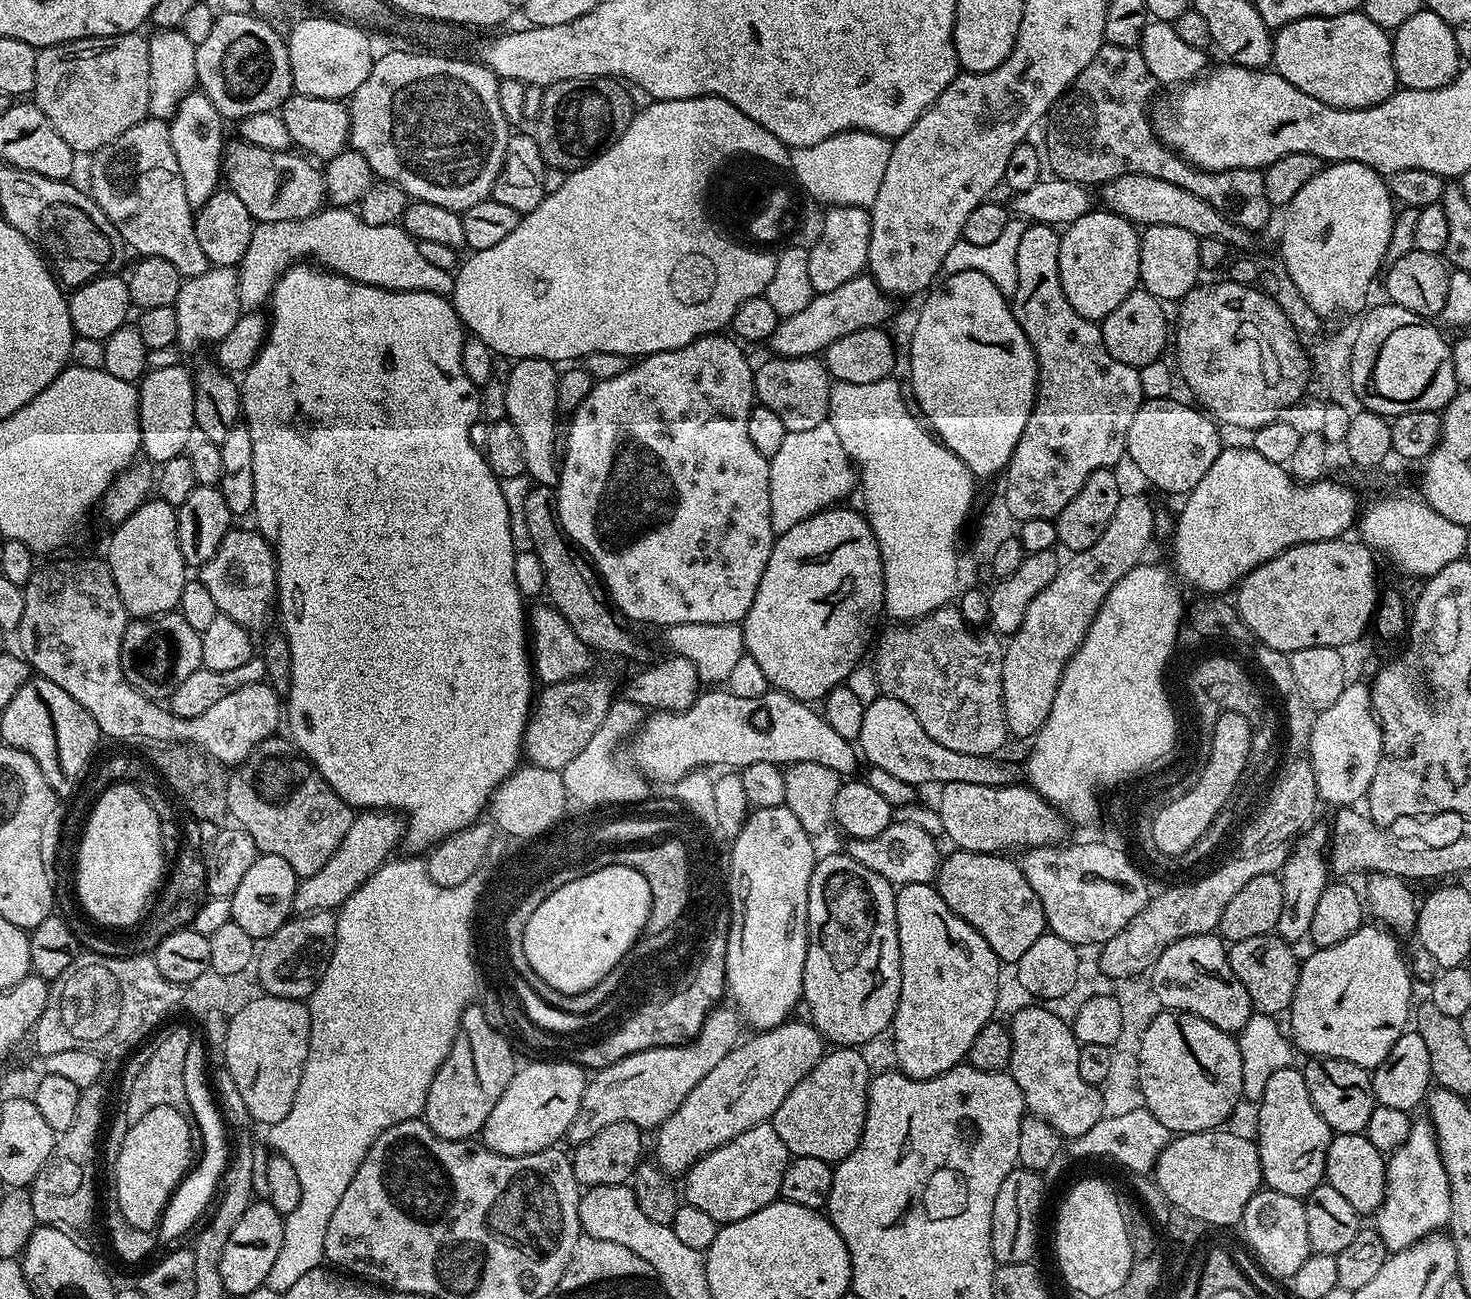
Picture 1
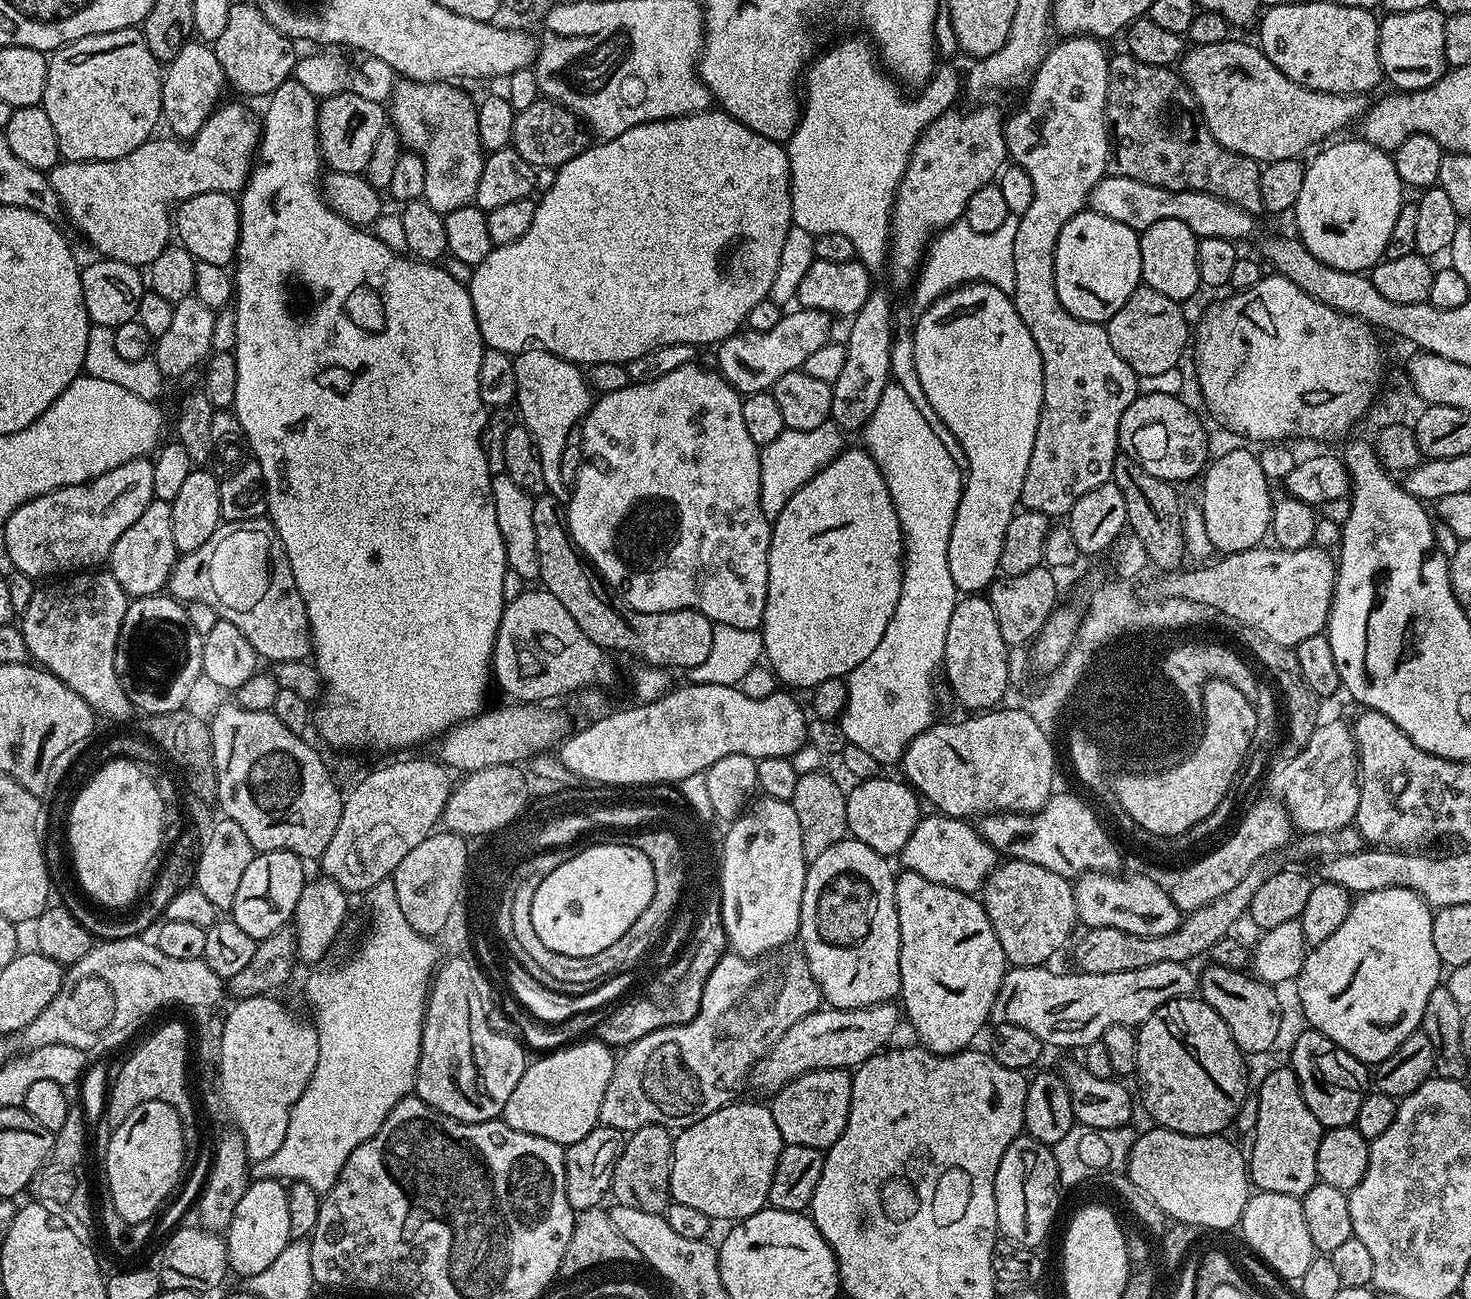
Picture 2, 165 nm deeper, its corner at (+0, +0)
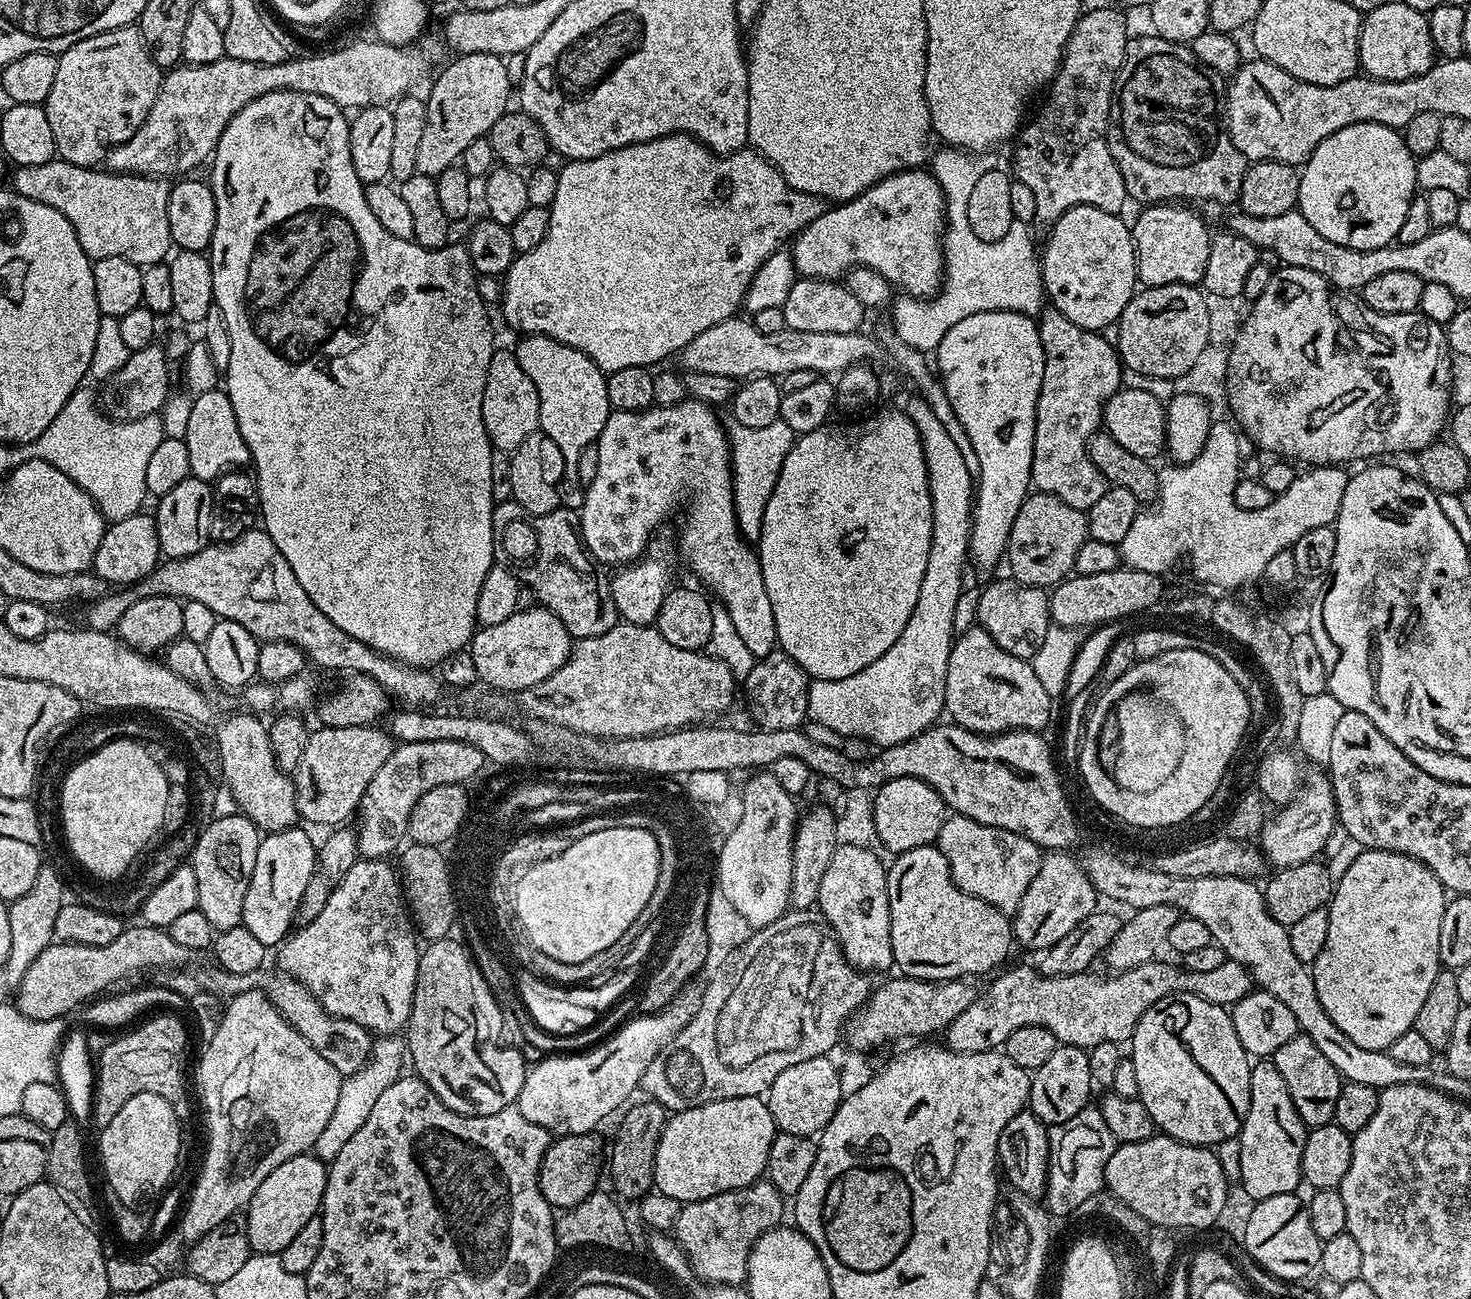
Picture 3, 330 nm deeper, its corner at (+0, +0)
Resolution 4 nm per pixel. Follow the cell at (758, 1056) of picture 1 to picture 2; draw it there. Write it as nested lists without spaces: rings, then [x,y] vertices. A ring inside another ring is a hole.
[[[892,1002],[869,1008],[821,1007],[794,1022],[794,1026],[774,1042],[772,1049],[752,1069],[750,1084],[760,1092],[775,1094],[807,1072],[827,1068],[855,1070],[889,1043],[887,1040],[895,1034],[900,1020],[902,1024],[901,1009]]]

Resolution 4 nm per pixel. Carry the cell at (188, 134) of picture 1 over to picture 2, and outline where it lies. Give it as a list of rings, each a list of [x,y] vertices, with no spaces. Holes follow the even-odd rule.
[[[193,38],[178,50],[173,60],[167,61],[162,72],[162,94],[160,107],[162,120],[172,127],[171,135],[176,138],[191,138],[202,130],[206,118],[210,118],[221,103],[226,81],[222,62],[218,62],[218,54],[211,43]]]

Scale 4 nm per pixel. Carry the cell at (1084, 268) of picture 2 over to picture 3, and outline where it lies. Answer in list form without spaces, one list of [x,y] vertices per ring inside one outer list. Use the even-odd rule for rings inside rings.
[[[1074,206],[1051,225],[1048,245],[1044,252],[1042,248],[1044,291],[1051,307],[1070,318],[1074,326],[1082,326],[1091,332],[1111,329],[1119,321],[1122,310],[1126,310],[1130,298],[1138,288],[1136,247],[1132,244],[1132,230],[1120,219],[1117,213],[1098,210],[1094,206]]]

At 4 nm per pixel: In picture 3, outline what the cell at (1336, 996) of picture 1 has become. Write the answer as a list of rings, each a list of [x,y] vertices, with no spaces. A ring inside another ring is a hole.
[[[1377,848],[1360,850],[1357,853],[1357,856],[1349,862],[1348,869],[1341,876],[1339,873],[1338,879],[1335,881],[1332,899],[1326,905],[1330,918],[1330,931],[1326,934],[1326,946],[1322,946],[1322,954],[1318,954],[1318,958],[1310,967],[1314,978],[1314,990],[1318,990],[1318,1002],[1322,1002],[1322,1010],[1326,1010],[1326,1014],[1330,1014],[1330,1022],[1334,1022],[1334,1026],[1338,1026],[1338,1030],[1342,1030],[1342,1034],[1346,1034],[1346,1038],[1350,1038],[1358,1046],[1362,1046],[1362,1050],[1387,1052],[1389,1046],[1401,1034],[1406,1034],[1406,1030],[1410,1030],[1415,1025],[1418,1010],[1422,1007],[1423,1000],[1426,999],[1426,993],[1430,990],[1430,986],[1434,986],[1436,975],[1442,971],[1438,954],[1438,930],[1442,930],[1446,890],[1442,886],[1442,882],[1438,882],[1434,873],[1413,856],[1403,856],[1397,852],[1387,852]]]

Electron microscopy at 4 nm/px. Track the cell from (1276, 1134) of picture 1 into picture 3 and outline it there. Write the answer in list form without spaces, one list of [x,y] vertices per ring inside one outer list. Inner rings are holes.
[[[1257,1059],[1252,1064],[1250,1074],[1250,1110],[1244,1116],[1244,1125],[1241,1126],[1238,1137],[1242,1142],[1242,1174],[1238,1184],[1239,1187],[1244,1187],[1245,1194],[1250,1198],[1249,1201],[1274,1198],[1274,1194],[1296,1192],[1301,1187],[1300,1163],[1308,1134],[1309,1129],[1302,1122],[1298,1110],[1294,1110],[1290,1090],[1286,1090],[1286,1081],[1282,1079],[1282,1074],[1278,1074],[1278,1066],[1274,1066],[1271,1059]]]

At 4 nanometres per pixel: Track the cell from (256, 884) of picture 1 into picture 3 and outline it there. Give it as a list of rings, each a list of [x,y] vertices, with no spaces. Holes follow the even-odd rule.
[[[300,826],[267,833],[258,846],[254,875],[250,877],[250,890],[246,890],[246,906],[242,906],[243,928],[250,930],[250,934],[254,934],[254,938],[266,946],[283,944],[293,931],[296,911],[305,887],[317,872],[317,845],[312,845],[311,838]]]

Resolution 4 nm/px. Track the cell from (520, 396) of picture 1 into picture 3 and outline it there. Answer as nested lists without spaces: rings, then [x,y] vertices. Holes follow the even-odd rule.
[[[525,335],[514,345],[514,351],[518,358],[518,366],[530,374],[534,382],[534,390],[538,390],[538,414],[540,415],[539,431],[554,438],[554,446],[562,450],[564,459],[564,476],[560,479],[558,486],[558,498],[560,507],[568,508],[574,513],[579,513],[584,505],[585,485],[580,484],[580,459],[584,451],[595,445],[596,439],[602,434],[602,426],[606,426],[606,418],[614,411],[610,398],[608,397],[608,376],[593,362],[582,350],[574,350],[574,346],[566,346],[549,336]]]

